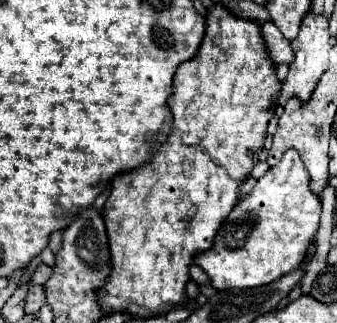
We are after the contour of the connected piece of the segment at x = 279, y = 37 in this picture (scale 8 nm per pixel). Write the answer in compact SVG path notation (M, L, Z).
M263 22L261 24L261 36L265 40L267 54L273 64L289 64L293 60L293 50L289 40L279 32L279 28L273 22Z

